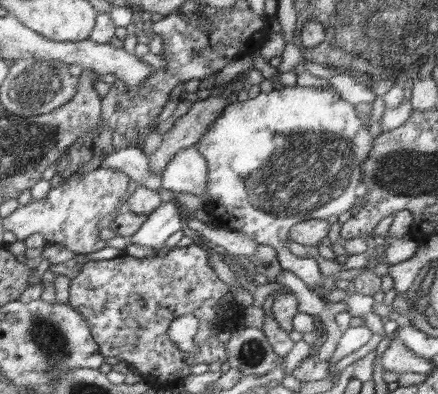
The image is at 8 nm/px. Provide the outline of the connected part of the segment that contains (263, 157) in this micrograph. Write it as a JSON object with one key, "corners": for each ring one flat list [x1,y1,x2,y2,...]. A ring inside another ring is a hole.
{"corners":[[294,85,293,87,282,87,281,89,272,89,268,93,261,92,255,98,249,98,243,102,236,102,226,105,222,113,216,117,214,125,210,130,206,131,200,141,196,143,196,148,200,154,206,159,208,164,208,181,206,181,206,191,202,193,202,206,204,211,208,213,212,219,220,226,220,228,230,229,234,232,241,232,250,237,258,245,270,245,276,249,280,256,280,266,284,271,290,271,297,277,302,279,309,289,318,289,323,284,320,267,314,258,310,261,304,258,298,258,289,251,289,231,294,224,302,223,306,220,317,219,327,220,328,217,338,217,338,214,343,214,356,202,356,186,360,184,360,165,366,159,366,155,370,154,370,149,374,147,374,137,368,130,368,124,364,124,354,108,354,104,349,101,342,100,337,91,331,86,326,87,300,87]]}

